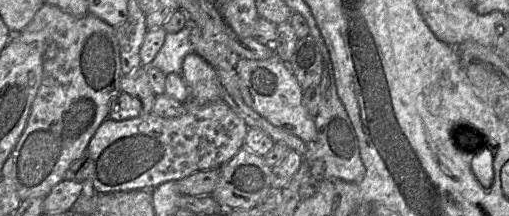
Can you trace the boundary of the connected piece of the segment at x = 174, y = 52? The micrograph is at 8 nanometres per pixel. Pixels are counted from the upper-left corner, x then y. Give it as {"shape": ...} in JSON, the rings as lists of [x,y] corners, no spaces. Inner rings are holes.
{"shape":[[[189,23],[177,33],[167,33],[165,41],[151,66],[158,68],[165,75],[181,74],[185,57],[193,53],[190,42]]]}

